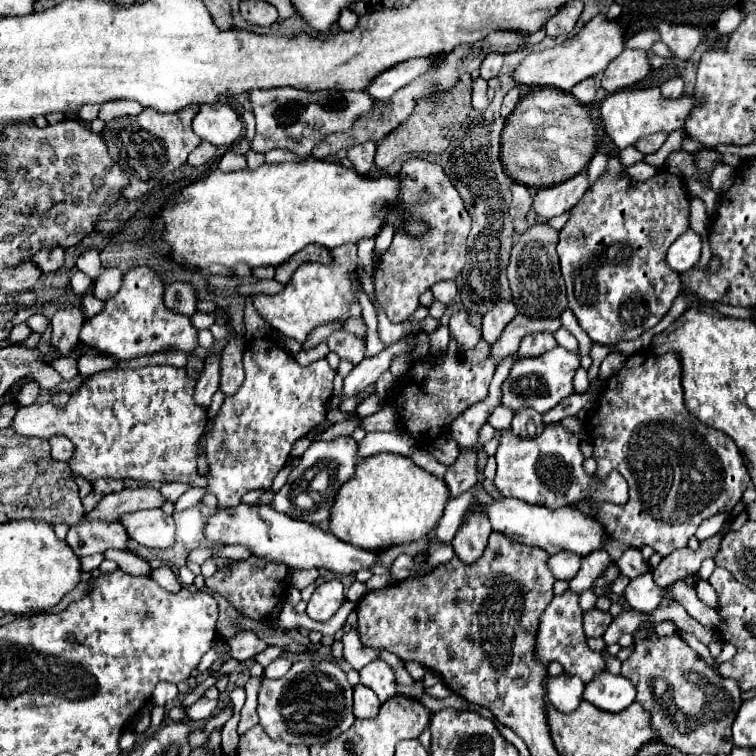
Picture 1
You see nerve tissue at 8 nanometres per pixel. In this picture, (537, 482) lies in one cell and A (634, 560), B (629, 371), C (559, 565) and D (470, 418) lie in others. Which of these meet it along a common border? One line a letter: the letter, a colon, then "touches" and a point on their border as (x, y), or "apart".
A: apart
B: touches (626, 483)
C: apart
D: apart

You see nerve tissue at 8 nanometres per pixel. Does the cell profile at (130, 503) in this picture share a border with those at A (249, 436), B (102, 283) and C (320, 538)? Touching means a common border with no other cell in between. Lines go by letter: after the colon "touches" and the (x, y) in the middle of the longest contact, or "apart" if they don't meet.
A: apart
B: apart
C: apart

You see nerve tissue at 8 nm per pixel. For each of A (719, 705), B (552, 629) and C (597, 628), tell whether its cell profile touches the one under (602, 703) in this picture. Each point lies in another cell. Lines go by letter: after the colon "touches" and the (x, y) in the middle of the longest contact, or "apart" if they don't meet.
A: touches (632, 685)
B: touches (594, 676)
C: apart

